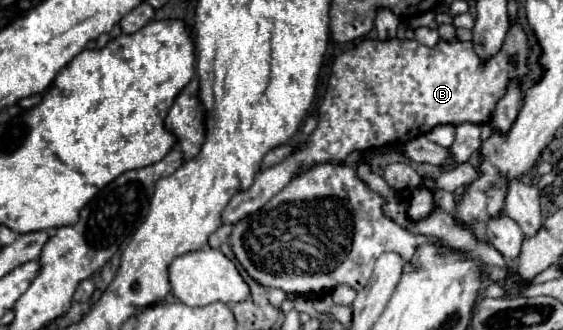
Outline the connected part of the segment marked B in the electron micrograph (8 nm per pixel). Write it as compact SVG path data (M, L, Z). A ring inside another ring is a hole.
M516 18L510 24L510 30L506 34L506 40L498 54L488 56L488 60L482 60L474 52L472 42L446 42L440 40L436 46L428 48L424 44L418 44L418 40L362 40L358 46L342 52L336 56L336 66L332 62L332 74L328 80L328 88L324 94L324 100L318 108L318 126L316 130L286 158L282 164L276 164L268 170L262 170L256 174L254 184L248 190L242 190L232 196L228 206L222 210L222 224L236 224L238 220L246 218L248 214L260 210L274 194L278 194L296 174L298 168L320 164L320 162L340 162L352 152L364 152L368 148L382 148L382 146L400 146L406 144L418 136L424 136L434 126L440 124L486 124L494 116L494 104L502 100L502 92L506 92L510 82L522 82L524 76L530 74L528 66L530 56L530 42L528 36Z

